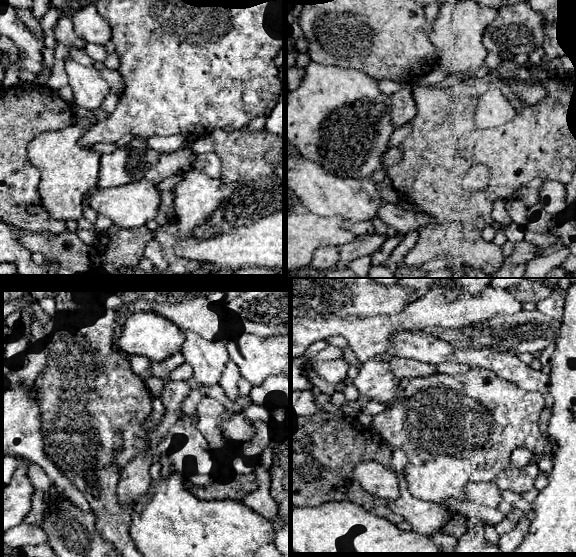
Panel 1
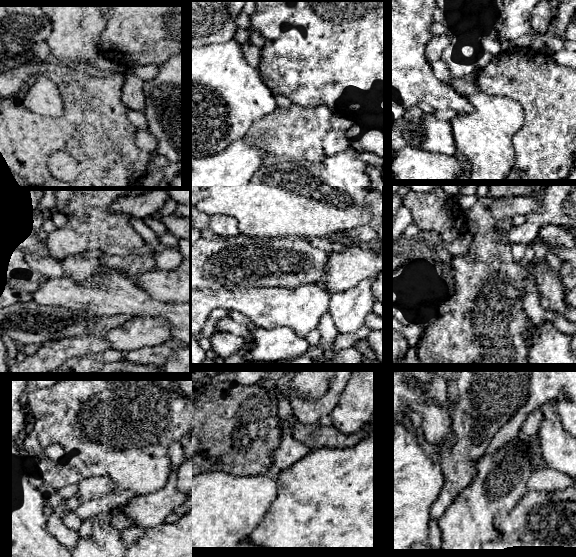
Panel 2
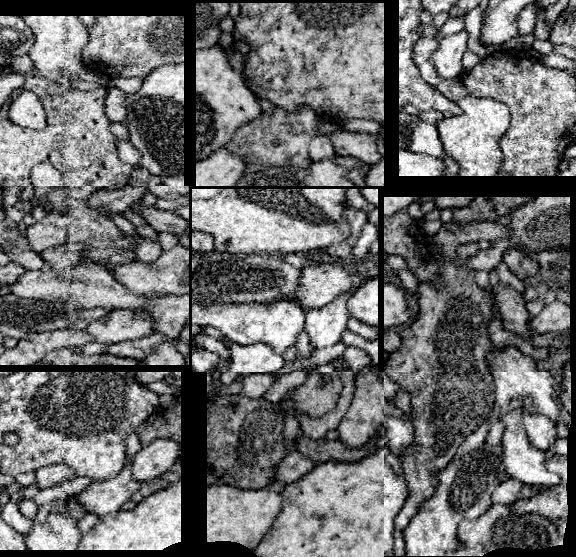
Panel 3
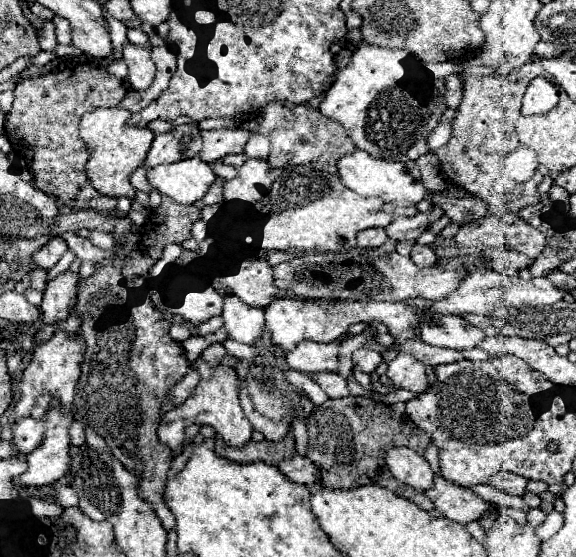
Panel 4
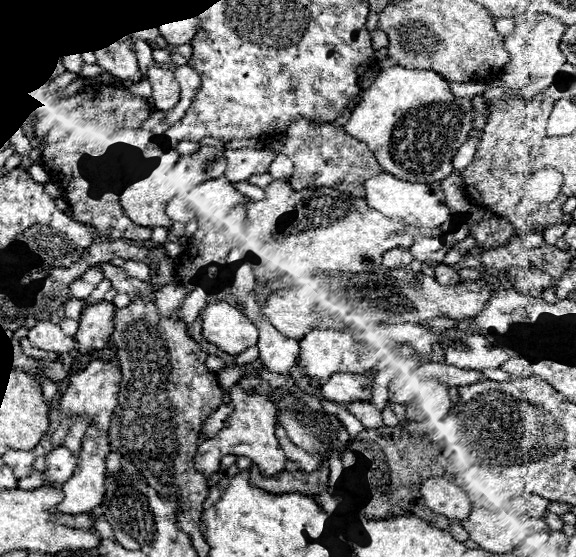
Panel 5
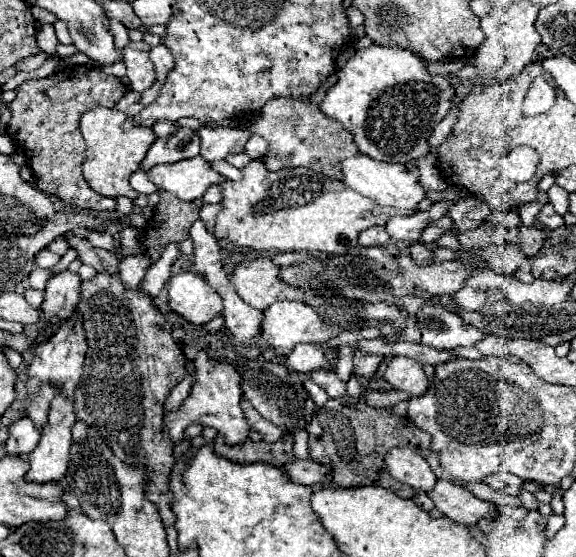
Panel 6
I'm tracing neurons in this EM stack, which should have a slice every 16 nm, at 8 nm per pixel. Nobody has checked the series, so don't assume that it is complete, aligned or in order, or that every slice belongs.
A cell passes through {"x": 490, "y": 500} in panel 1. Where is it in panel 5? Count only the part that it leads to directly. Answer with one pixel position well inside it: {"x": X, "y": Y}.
{"x": 530, "y": 505}

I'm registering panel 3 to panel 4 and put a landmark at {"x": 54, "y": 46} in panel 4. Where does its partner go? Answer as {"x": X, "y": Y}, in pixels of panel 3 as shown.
{"x": 535, "y": 36}

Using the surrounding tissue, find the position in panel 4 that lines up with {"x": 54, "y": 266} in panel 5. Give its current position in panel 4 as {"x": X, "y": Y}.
{"x": 19, "y": 236}

